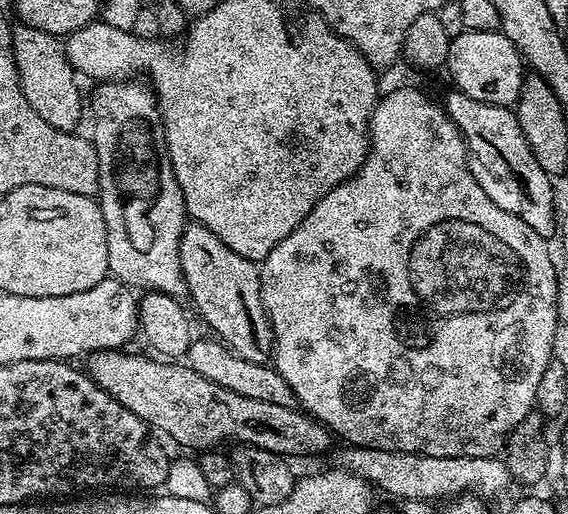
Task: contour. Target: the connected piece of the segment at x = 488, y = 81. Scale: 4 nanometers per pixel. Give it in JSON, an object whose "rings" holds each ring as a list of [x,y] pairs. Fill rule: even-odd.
{"rings":[[[501,30],[465,31],[451,40],[445,72],[451,75],[451,80],[455,83],[452,85],[469,98],[493,106],[511,108],[519,103],[519,95],[525,79],[525,61],[513,46],[513,42],[509,42],[509,38],[505,38]]]}

